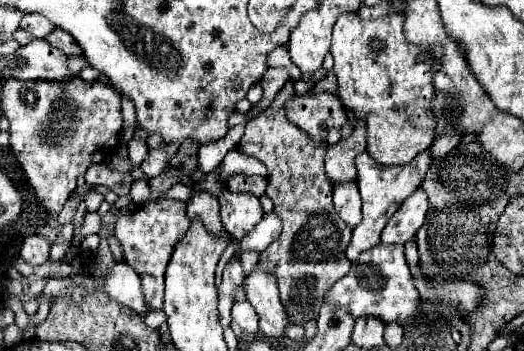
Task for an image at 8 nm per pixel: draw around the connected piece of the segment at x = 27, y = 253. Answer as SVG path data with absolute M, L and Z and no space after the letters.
M29 235L29 237L25 237L19 255L23 261L27 261L31 265L41 265L49 259L49 249L51 249L49 239L45 239L41 235Z

